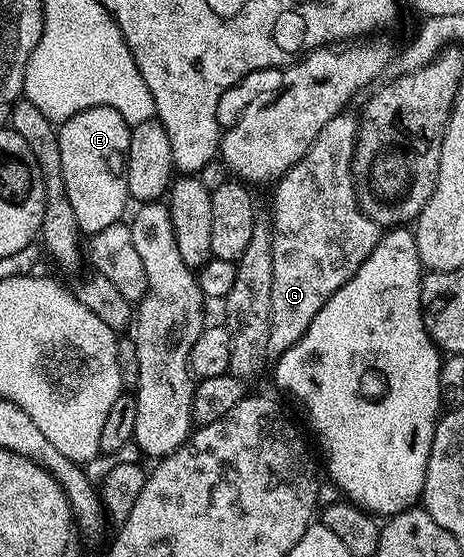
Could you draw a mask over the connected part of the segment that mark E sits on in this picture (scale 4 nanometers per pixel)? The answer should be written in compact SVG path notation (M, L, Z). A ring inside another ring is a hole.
M108 106L89 108L72 118L61 121L58 128L58 141L60 142L62 177L64 186L68 190L68 202L72 202L72 210L76 214L79 229L83 233L99 232L123 219L122 211L130 200L126 177L126 151L130 141L130 130L131 125L126 124L124 118L120 118L120 114Z

